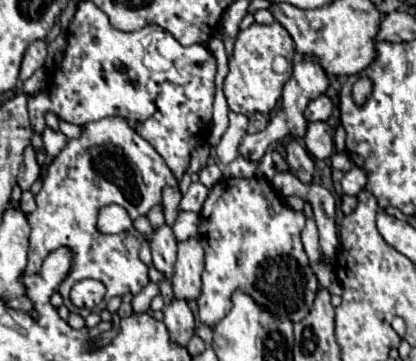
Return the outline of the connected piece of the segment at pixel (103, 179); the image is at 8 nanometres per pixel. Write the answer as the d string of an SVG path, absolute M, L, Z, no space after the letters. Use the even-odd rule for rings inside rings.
M107 117L85 125L83 133L75 139L67 139L67 145L51 161L47 169L47 179L35 197L37 209L29 215L31 235L29 263L25 275L35 275L47 253L57 249L57 245L67 245L75 253L75 263L69 277L61 283L59 293L63 295L65 307L71 313L79 313L81 317L89 315L89 311L85 313L81 307L75 307L69 299L73 283L81 279L99 279L107 287L103 305L93 307L93 313L101 313L111 297L121 297L125 293L137 295L149 283L147 265L139 259L143 235L135 229L127 231L127 235L133 235L135 241L123 241L123 233L103 235L97 231L97 213L101 207L115 203L125 207L131 219L143 217L155 205L161 205L161 193L167 185L177 187L179 179L173 177L171 169L165 165L161 155L143 137L139 137L123 117ZM125 151L133 161L125 157ZM137 167L141 173L137 173ZM141 175L145 183L141 181Z

